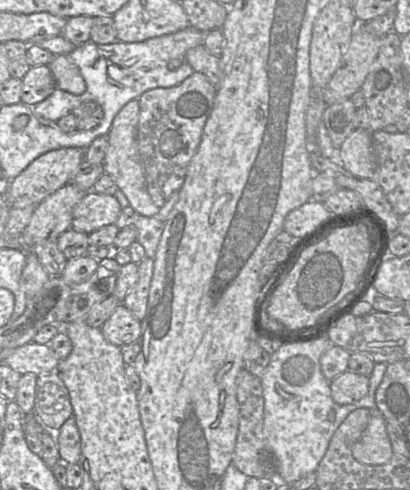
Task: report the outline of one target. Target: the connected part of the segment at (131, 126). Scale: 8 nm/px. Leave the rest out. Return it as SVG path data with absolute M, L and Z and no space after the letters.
M134 99L125 104L115 116L107 134L108 149L103 166L104 172L112 177L135 212L142 216L152 217L159 212L160 208L154 204L146 189L143 163L137 146L139 112L139 100Z

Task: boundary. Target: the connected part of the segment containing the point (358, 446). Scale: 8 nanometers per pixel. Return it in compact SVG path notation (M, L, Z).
M371 411L369 423L352 446L352 455L360 463L382 465L394 455L386 429L386 420L378 411Z

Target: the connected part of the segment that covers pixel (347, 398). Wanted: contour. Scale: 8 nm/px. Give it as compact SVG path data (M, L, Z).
M349 370L343 372L330 381L332 399L340 405L357 402L368 393L369 380Z

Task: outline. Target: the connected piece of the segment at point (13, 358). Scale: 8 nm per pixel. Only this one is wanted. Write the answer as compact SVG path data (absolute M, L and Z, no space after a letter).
M30 342L13 350L4 363L19 374L36 376L54 372L59 358L49 345Z

